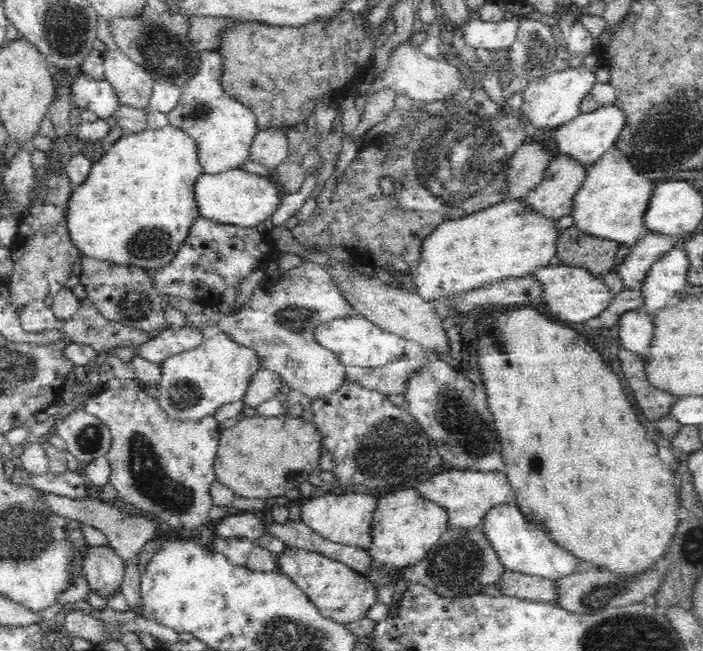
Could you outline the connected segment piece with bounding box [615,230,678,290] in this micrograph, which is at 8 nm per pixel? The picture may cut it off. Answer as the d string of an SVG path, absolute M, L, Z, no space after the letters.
M647 230L632 245L631 252L624 262L615 268L624 280L625 288L640 290L646 284L652 266L670 250L678 246L678 237L662 232Z

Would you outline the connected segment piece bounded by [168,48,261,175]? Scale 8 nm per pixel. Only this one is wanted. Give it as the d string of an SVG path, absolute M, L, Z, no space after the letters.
M202 49L198 76L181 88L180 104L168 115L173 128L198 142L202 163L206 173L211 175L242 169L244 164L252 161L254 140L261 132L257 115L247 105L228 95L224 70L226 61L220 49Z

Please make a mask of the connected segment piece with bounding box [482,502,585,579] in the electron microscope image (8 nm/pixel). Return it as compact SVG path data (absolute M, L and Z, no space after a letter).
M517 502L492 508L482 528L494 543L494 548L506 569L513 572L560 579L578 572L585 562L568 547L564 547L544 521L529 517Z

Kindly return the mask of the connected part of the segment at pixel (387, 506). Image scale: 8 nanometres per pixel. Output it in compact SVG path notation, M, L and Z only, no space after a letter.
M416 486L402 487L402 490L379 494L378 506L374 514L375 542L370 551L374 553L377 564L369 576L377 586L396 584L392 573L406 565L416 564L424 559L442 533L450 527L450 511L443 504L428 499Z

